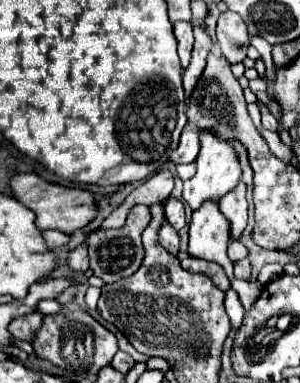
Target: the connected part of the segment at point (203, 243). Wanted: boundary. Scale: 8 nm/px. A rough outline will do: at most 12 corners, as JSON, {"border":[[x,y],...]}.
{"border":[[204,201],[192,213],[188,253],[222,265],[226,255],[228,221],[218,203]]}

